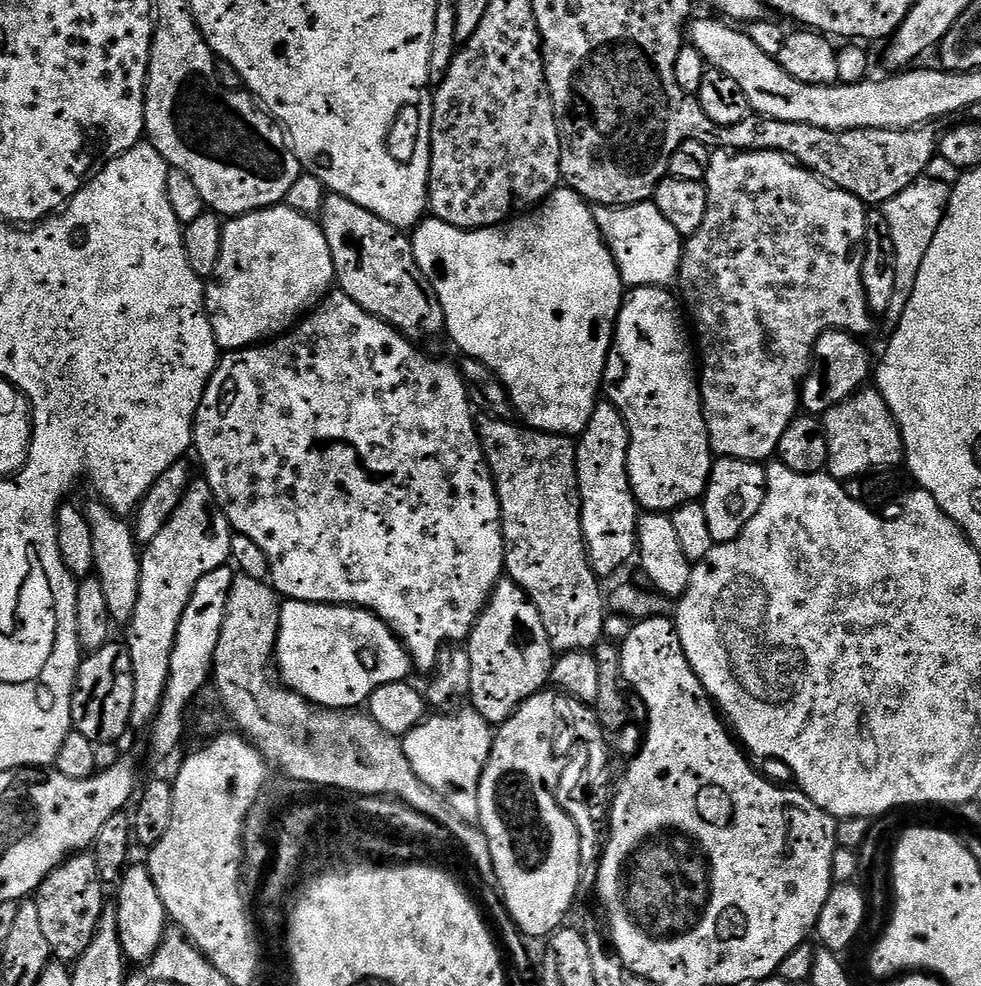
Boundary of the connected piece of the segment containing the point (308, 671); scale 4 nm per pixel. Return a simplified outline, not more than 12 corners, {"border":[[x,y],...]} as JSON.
{"border":[[288,602],[274,664],[356,710],[413,671],[373,612]]}

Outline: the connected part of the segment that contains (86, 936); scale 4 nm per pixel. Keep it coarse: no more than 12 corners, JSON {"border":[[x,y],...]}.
{"border":[[73,854],[34,893],[57,960],[90,946],[106,907],[96,857]]}

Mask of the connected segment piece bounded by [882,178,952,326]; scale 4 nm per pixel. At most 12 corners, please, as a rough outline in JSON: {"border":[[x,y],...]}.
{"border":[[915,180],[882,205],[894,242],[895,326],[952,189]]}

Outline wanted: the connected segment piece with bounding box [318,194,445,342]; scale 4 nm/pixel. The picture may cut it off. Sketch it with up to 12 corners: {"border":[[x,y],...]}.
{"border":[[325,195],[339,291],[413,342],[442,302],[401,229]]}

